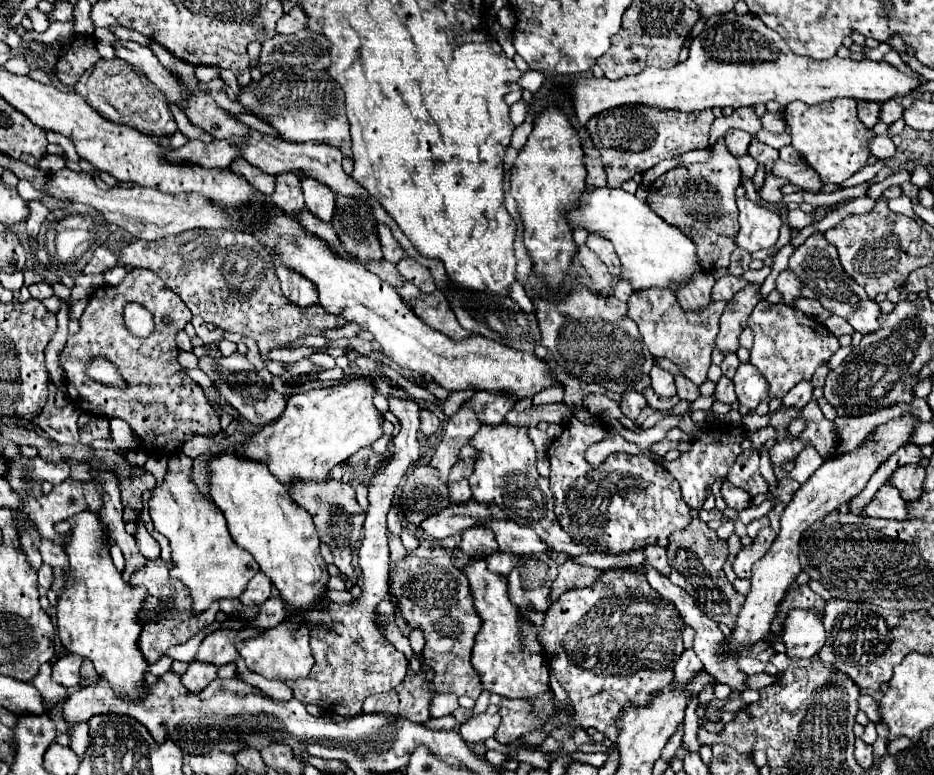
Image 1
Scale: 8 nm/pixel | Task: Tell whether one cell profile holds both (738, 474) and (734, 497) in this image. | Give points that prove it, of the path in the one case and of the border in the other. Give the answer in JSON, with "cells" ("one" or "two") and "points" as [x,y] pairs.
{"cells":"two","points":[[725,480],[728,480],[730,484],[733,484],[738,488],[742,488],[742,490],[744,492],[747,492],[751,497]]}

